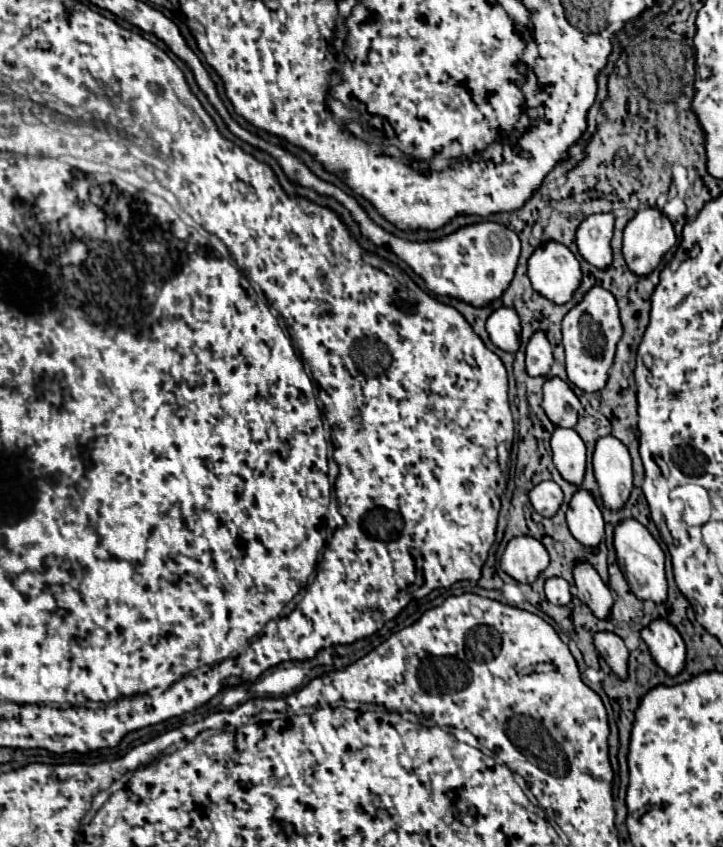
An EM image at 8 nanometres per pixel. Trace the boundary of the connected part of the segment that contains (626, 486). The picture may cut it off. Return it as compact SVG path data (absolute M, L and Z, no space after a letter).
M615 436L599 438L593 452L593 470L605 506L611 510L621 508L633 488L633 470L627 446Z

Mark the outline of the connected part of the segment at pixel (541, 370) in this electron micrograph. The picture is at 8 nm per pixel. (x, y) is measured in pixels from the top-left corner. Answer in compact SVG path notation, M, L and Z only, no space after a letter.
M537 330L527 342L527 374L529 376L545 376L553 364L553 350L547 336Z

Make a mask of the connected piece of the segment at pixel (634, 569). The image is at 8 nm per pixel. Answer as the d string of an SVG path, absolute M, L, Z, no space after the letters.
M627 518L615 524L613 530L613 546L617 554L617 564L629 582L631 590L639 600L651 600L651 602L663 602L667 598L667 580L665 580L665 554L659 546L659 542L651 536L651 532L637 522L635 518Z

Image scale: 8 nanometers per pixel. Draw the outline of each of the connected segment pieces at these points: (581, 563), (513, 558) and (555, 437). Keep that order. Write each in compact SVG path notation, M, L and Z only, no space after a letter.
M577 560L573 566L573 578L577 586L577 598L587 604L595 616L605 618L613 604L613 594L597 574L595 566L587 560Z
M515 536L509 540L503 556L501 568L505 574L517 582L535 582L537 574L549 564L549 554L545 546L533 536Z
M555 428L551 434L553 462L559 474L573 484L581 484L585 474L585 444L573 428Z

